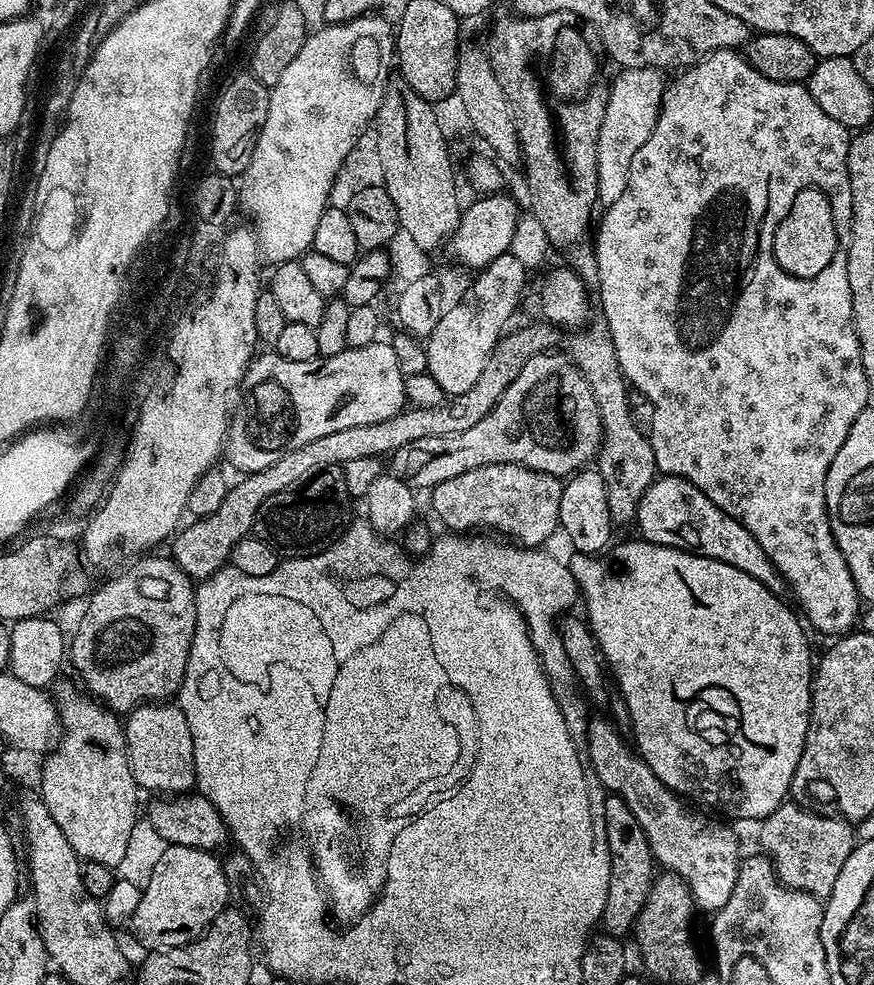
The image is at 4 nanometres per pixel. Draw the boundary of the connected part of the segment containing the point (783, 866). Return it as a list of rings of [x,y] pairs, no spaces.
[[[792,803],[796,804],[780,804],[759,825],[763,855],[771,860],[781,884],[796,888],[799,892],[808,892],[817,898],[826,898],[830,890],[834,890],[834,882],[837,881],[842,866],[846,866],[846,858],[850,858],[856,849],[857,833],[853,825],[839,815],[819,816],[818,813],[811,812],[816,810],[803,803]]]

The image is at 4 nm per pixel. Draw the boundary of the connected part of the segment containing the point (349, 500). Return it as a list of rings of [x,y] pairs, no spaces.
[[[343,467],[321,468],[319,474],[303,486],[287,488],[266,498],[256,512],[252,532],[281,553],[313,556],[316,552],[323,552],[340,537],[346,527],[344,516],[351,514],[352,504],[354,500],[346,490]]]

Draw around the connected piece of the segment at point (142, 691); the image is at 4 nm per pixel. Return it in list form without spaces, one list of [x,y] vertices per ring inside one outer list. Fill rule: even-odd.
[[[148,554],[137,564],[129,566],[125,572],[117,574],[113,580],[108,580],[92,597],[88,600],[88,605],[84,608],[84,617],[80,620],[80,625],[76,628],[76,633],[70,636],[70,664],[76,667],[76,672],[80,675],[79,683],[95,699],[99,700],[106,708],[111,708],[117,714],[127,714],[140,707],[142,704],[151,704],[153,702],[164,702],[169,698],[175,697],[182,686],[182,678],[186,674],[186,662],[190,658],[190,646],[194,638],[194,630],[196,629],[196,588],[194,581],[189,578],[184,571],[178,567],[175,560],[164,556],[152,556],[156,554]]]

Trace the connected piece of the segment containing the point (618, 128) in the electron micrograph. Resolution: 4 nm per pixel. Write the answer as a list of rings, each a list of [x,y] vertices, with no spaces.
[[[626,68],[617,71],[616,81],[607,89],[608,101],[606,112],[602,119],[602,130],[598,139],[598,194],[601,205],[607,206],[618,202],[618,197],[626,190],[626,182],[630,182],[630,162],[634,162],[634,154],[642,150],[646,138],[654,130],[660,117],[660,105],[664,103],[664,90],[666,87],[665,73],[658,68]]]

